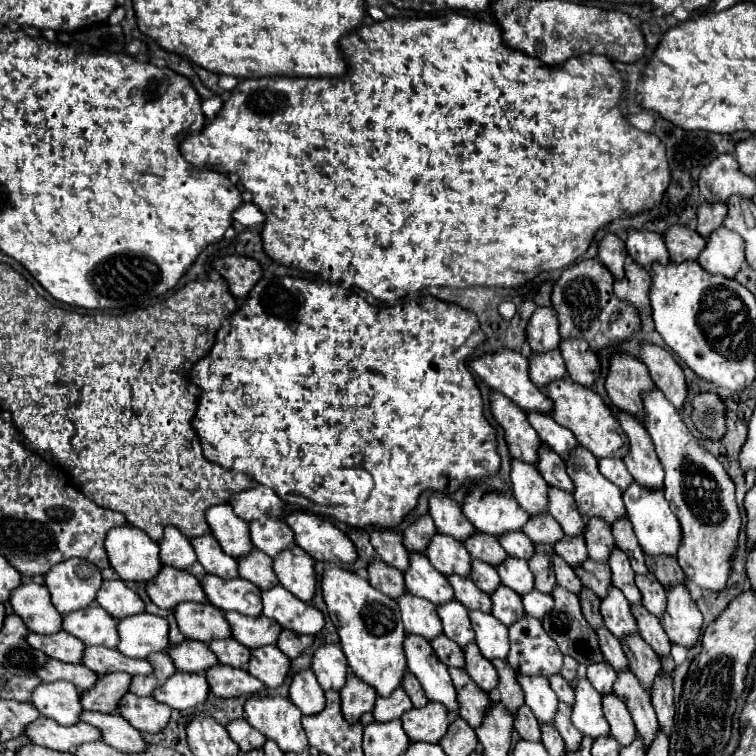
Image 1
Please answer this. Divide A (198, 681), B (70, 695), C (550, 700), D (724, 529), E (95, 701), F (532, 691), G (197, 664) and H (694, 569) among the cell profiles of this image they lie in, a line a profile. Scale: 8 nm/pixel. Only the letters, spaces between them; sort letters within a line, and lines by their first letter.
A
B
C F
D H
E
G

